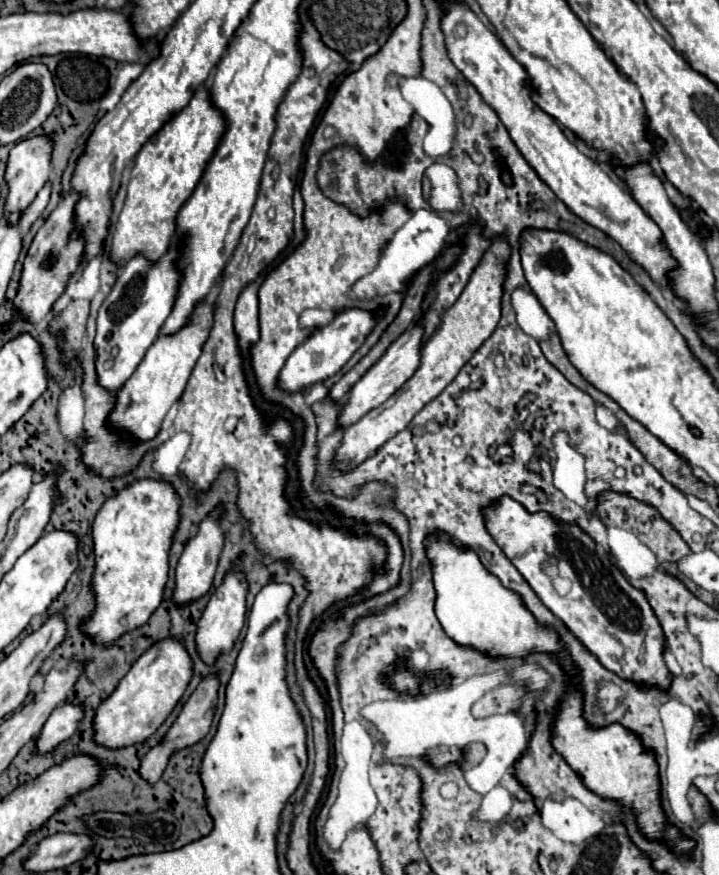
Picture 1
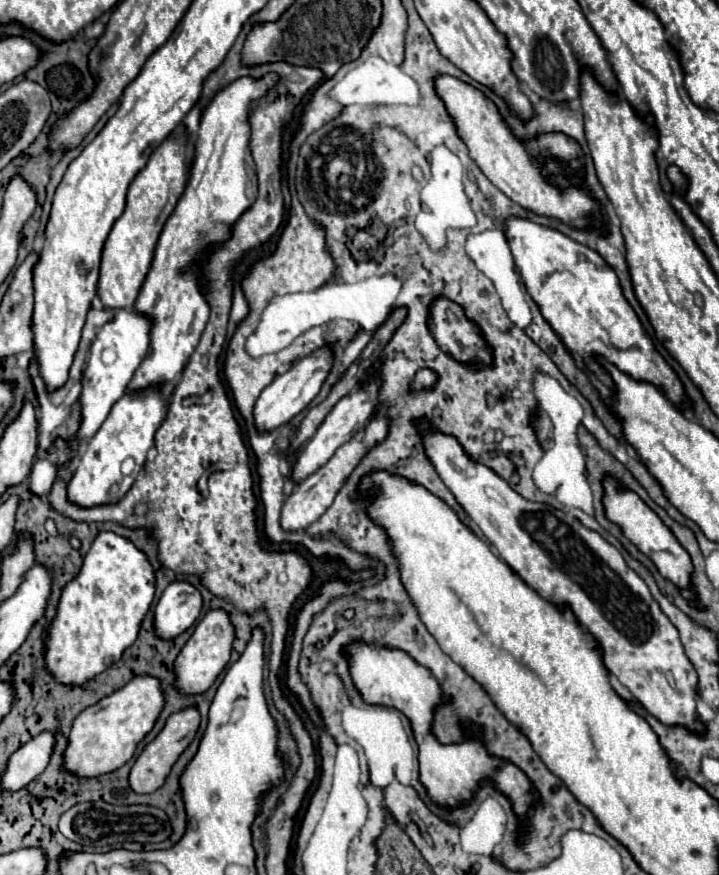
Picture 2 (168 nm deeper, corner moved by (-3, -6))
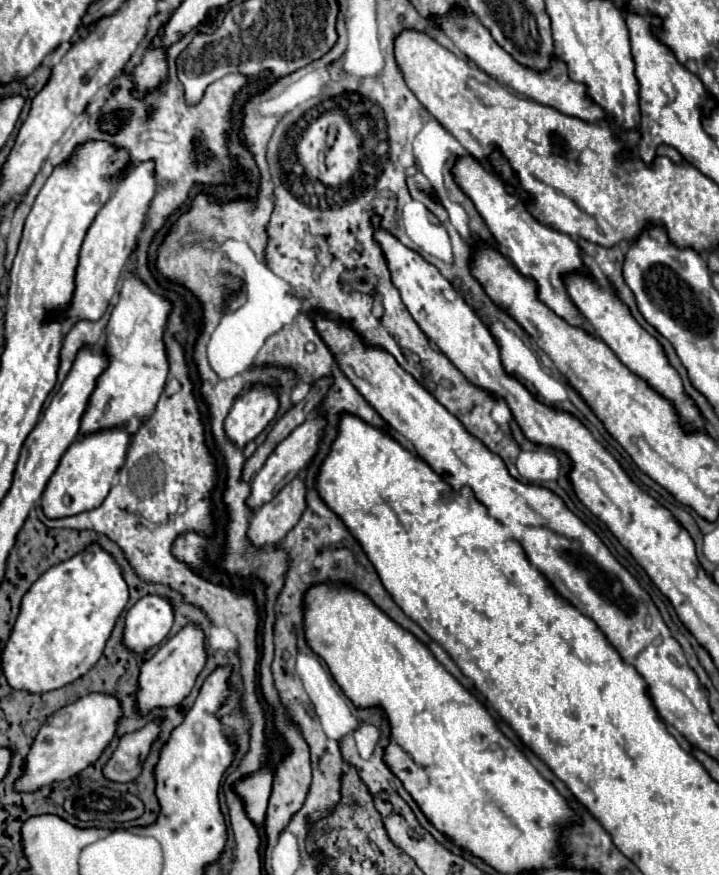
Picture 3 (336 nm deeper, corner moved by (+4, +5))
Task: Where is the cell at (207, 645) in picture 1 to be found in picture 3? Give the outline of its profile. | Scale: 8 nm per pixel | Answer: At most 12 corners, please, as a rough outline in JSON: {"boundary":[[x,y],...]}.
{"boundary":[[188,624],[142,664],[136,714],[178,706],[206,664]]}

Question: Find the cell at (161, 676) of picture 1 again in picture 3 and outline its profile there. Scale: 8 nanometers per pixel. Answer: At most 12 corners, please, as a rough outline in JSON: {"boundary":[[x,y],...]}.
{"boundary":[[88,694],[54,712],[14,790],[30,794],[98,760],[122,710]]}

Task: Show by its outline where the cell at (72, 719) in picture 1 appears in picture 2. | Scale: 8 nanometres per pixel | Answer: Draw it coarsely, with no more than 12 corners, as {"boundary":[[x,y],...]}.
{"boundary":[[43,731],[19,747],[1,777],[17,791],[45,771],[55,735]]}

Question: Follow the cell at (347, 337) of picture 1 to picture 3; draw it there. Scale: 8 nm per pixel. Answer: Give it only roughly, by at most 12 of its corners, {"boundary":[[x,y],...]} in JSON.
{"boundary":[[272,388],[250,390],[234,402],[224,434],[244,448],[276,416]]}

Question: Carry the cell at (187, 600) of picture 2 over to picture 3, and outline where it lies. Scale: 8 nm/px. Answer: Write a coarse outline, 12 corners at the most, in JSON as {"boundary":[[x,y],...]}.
{"boundary":[[144,596],[126,612],[122,642],[144,654],[168,636],[166,598]]}

